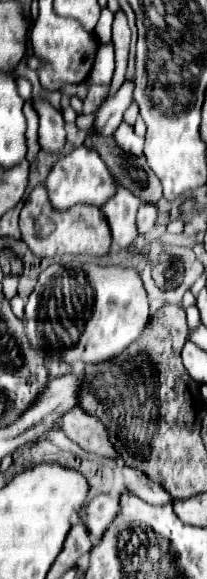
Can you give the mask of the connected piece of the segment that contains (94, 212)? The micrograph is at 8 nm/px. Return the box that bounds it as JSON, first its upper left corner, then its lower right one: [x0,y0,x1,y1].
[20,184,110,256]

